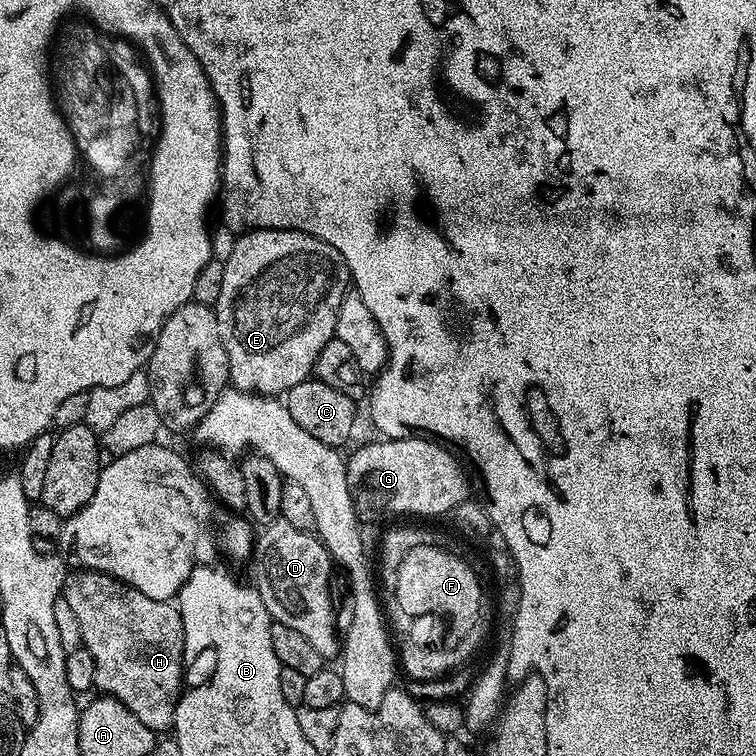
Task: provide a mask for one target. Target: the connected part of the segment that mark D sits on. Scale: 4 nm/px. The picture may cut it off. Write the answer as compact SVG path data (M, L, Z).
M274 520L259 529L252 545L251 564L251 583L273 621L298 630L325 658L339 657L342 640L336 628L336 609L328 585L334 575L334 561L321 540L311 531L298 530L290 522Z

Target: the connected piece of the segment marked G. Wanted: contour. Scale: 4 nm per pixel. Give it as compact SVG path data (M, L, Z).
M420 434L376 439L380 440L354 449L352 457L349 455L346 460L346 486L350 486L352 504L361 517L380 516L387 508L400 516L440 516L443 512L451 513L462 501L469 499L464 468L456 461L457 453L451 447Z

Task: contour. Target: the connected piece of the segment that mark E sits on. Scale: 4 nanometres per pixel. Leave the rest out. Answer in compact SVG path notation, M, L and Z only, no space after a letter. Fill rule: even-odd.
M253 228L237 235L235 239L228 256L223 257L222 290L218 290L218 298L214 305L214 311L218 318L218 334L222 338L222 346L226 346L228 379L231 387L238 389L239 392L255 392L262 396L276 398L281 394L287 394L294 386L298 386L298 382L309 379L313 375L316 359L322 352L322 346L326 346L326 342L330 342L335 337L338 306L342 306L344 293L349 291L350 273L340 255L329 244L305 232L289 228Z

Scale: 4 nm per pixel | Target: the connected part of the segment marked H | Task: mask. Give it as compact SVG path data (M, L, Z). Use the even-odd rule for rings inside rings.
M72 570L65 575L62 598L78 618L82 647L94 654L94 682L103 695L120 700L150 726L153 732L171 729L176 718L176 704L180 700L182 681L186 671L184 659L184 631L180 609L167 600L146 598L133 584L123 584L107 572Z

